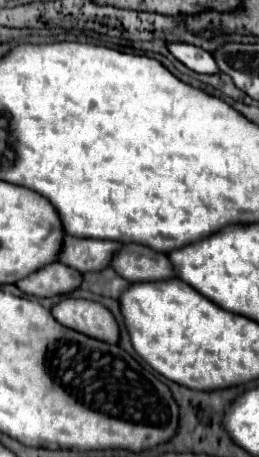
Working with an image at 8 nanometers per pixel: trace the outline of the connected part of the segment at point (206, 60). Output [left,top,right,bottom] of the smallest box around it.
[168,44,220,74]

